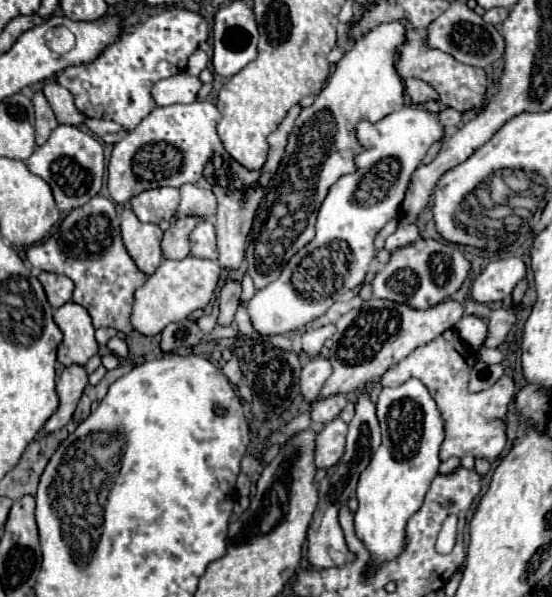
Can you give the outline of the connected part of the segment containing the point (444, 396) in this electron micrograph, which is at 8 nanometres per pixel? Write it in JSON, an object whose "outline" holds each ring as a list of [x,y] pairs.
{"outline":[[[454,329],[444,331],[430,343],[414,349],[408,357],[392,365],[382,377],[384,387],[400,385],[410,377],[420,379],[430,395],[434,397],[442,417],[444,417],[444,427],[446,427],[446,437],[440,447],[440,459],[448,457],[486,457],[488,461],[494,461],[506,445],[506,413],[508,405],[516,395],[516,385],[512,377],[504,375],[490,389],[472,393],[468,389],[468,377],[472,367],[476,365],[476,355],[474,351],[466,349],[466,345],[460,341],[458,333]]]}

